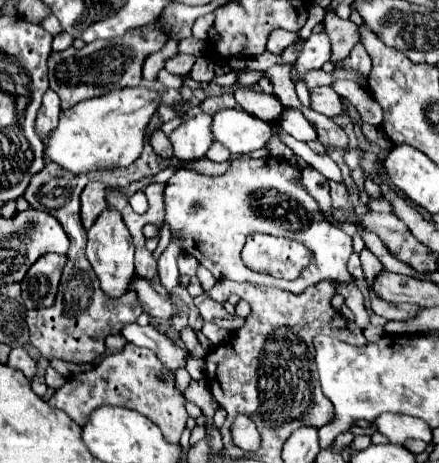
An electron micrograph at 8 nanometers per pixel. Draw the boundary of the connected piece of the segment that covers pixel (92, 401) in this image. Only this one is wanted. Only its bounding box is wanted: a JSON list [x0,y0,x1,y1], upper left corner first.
[47,343,189,443]

